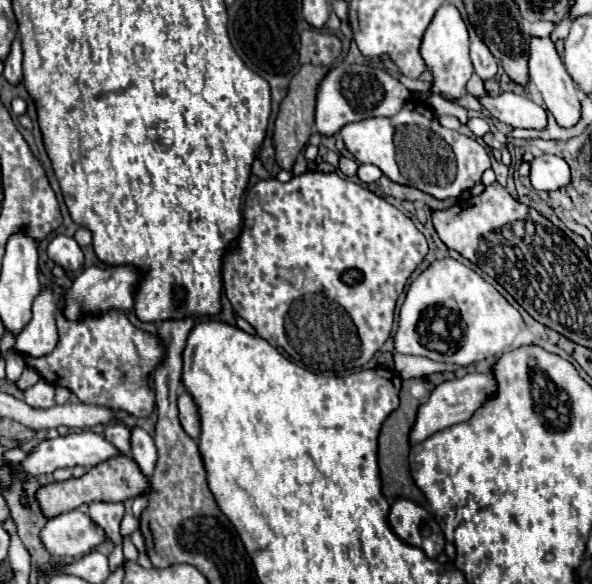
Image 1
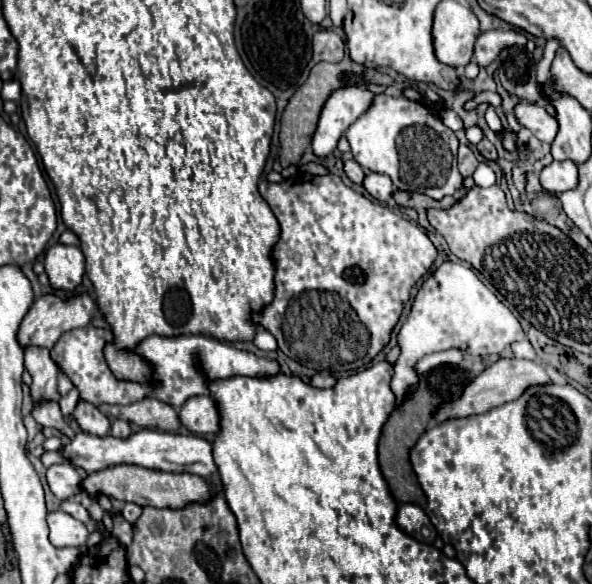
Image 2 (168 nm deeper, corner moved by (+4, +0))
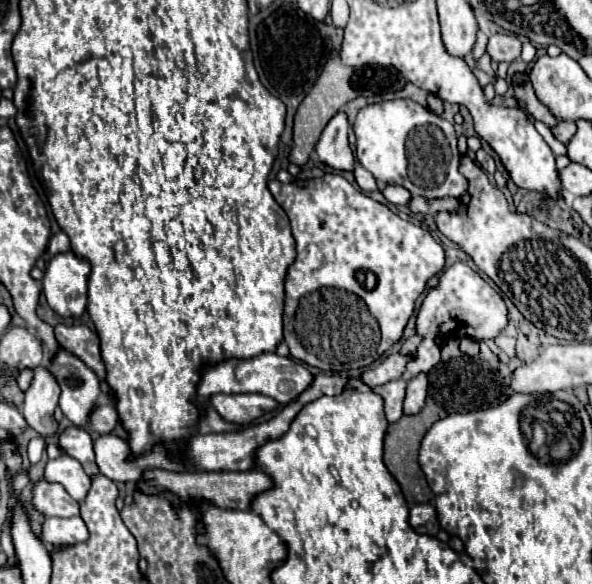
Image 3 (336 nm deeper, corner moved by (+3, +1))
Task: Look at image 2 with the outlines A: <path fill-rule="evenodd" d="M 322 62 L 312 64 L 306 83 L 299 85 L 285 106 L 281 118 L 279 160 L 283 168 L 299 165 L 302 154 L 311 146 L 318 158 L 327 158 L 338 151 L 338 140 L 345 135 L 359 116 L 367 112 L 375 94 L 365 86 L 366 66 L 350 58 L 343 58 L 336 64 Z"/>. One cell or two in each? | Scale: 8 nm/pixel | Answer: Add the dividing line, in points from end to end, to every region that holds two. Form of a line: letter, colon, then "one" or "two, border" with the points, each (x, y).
A: two, border (364, 86), (345, 85), (338, 87), (327, 98), (316, 121), (310, 145)

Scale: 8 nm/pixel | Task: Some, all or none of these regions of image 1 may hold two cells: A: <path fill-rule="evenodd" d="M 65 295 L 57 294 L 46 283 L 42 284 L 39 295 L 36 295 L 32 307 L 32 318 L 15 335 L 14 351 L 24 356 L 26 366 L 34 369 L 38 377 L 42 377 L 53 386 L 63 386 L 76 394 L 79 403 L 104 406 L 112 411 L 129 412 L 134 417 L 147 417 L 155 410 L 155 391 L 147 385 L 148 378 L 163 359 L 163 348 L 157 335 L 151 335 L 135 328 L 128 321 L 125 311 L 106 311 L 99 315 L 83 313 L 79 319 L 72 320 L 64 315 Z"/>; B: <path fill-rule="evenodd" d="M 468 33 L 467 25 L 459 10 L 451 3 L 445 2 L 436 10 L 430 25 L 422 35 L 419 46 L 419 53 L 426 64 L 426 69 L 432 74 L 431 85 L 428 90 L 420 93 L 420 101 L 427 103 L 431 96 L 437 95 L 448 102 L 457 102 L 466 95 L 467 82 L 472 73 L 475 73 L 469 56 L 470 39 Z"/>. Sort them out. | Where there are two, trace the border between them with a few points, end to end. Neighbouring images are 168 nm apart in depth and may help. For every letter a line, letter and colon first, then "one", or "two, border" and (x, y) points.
A: two, border (58, 294), (54, 313), (58, 336), (55, 346), (39, 356), (20, 353)
B: one

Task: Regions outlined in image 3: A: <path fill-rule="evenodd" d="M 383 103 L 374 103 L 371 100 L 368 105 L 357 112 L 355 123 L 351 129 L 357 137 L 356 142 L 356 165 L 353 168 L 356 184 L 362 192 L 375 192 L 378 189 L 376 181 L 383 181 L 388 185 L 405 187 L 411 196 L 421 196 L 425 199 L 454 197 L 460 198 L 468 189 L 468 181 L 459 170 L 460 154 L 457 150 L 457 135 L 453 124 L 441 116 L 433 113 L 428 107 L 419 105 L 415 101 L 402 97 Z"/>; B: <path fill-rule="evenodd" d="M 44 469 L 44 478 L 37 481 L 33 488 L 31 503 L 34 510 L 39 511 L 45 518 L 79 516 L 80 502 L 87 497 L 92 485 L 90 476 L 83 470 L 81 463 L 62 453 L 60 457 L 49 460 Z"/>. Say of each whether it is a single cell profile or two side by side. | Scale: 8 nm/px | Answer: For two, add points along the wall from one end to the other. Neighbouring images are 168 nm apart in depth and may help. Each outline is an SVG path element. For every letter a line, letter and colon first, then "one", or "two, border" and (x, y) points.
A: two, border (357, 162), (362, 164), (376, 180)
B: two, border (43, 480), (58, 483), (79, 502)

